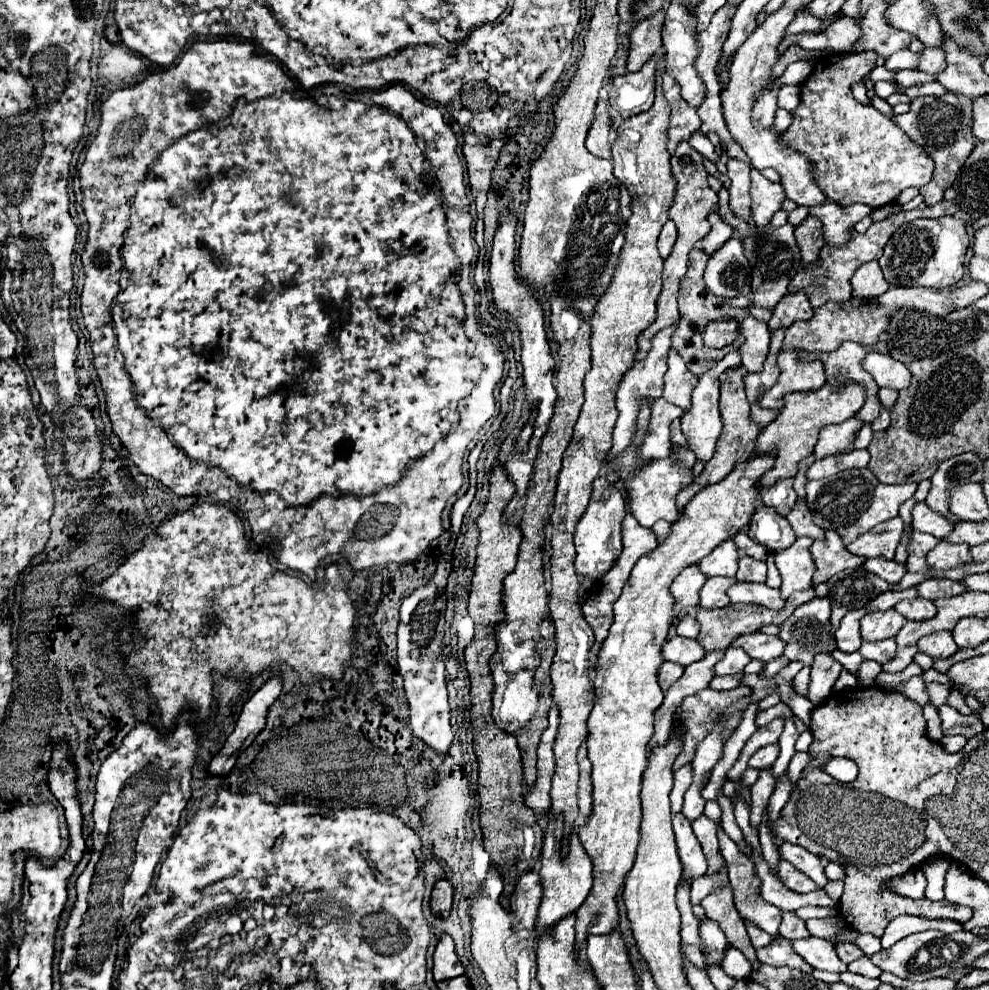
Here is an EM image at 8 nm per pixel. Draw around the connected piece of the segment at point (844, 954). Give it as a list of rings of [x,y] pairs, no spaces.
[[[837,943],[835,949],[837,949],[839,959],[845,961],[845,963],[851,963],[851,961],[855,961],[855,959],[859,959],[863,955],[863,951],[853,943]]]

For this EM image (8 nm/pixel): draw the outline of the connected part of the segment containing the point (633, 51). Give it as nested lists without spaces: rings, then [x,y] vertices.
[[[655,13],[653,17],[641,21],[629,35],[629,57],[627,69],[637,71],[647,63],[661,47],[661,29],[663,29],[665,13]]]

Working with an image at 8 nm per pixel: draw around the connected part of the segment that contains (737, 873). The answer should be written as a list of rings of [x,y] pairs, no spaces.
[[[719,831],[719,847],[721,847],[721,855],[725,857],[728,867],[728,877],[730,885],[733,889],[734,905],[739,912],[740,916],[755,925],[759,925],[763,931],[767,931],[771,937],[777,935],[777,929],[779,929],[779,923],[781,923],[781,917],[783,917],[783,911],[769,905],[767,901],[763,901],[759,897],[759,881],[755,877],[755,867],[751,863],[751,859],[747,855],[743,855],[737,847],[735,841],[731,841],[723,831]]]

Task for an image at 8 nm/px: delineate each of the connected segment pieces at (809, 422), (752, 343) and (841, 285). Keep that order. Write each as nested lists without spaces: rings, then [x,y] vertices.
[[[849,383],[841,391],[831,389],[829,385],[823,385],[817,391],[811,393],[789,393],[785,395],[785,405],[779,411],[777,419],[771,421],[761,435],[755,441],[755,455],[775,453],[775,465],[759,479],[759,489],[765,489],[769,485],[775,485],[779,479],[793,477],[797,473],[797,463],[813,451],[813,445],[817,441],[817,433],[823,425],[841,423],[849,417],[853,417],[865,401],[865,389],[861,385]]]
[[[749,315],[739,323],[739,331],[745,337],[745,341],[739,347],[741,365],[747,371],[761,371],[763,361],[765,361],[767,351],[769,351],[769,327],[767,327],[767,323]]]
[[[939,201],[937,205],[929,207],[925,203],[921,203],[917,209],[913,211],[901,211],[901,213],[895,213],[891,217],[887,217],[885,221],[881,223],[873,223],[865,233],[857,233],[857,231],[851,231],[851,237],[849,241],[843,245],[843,247],[831,247],[831,245],[823,245],[823,249],[820,251],[821,265],[815,267],[815,269],[801,269],[793,281],[789,283],[789,291],[805,291],[807,297],[809,297],[809,303],[811,307],[821,307],[825,301],[849,301],[851,299],[851,285],[849,285],[849,279],[853,277],[855,269],[867,261],[873,261],[873,259],[879,259],[881,253],[883,253],[883,247],[885,243],[891,239],[891,235],[897,231],[897,227],[901,227],[903,223],[909,223],[913,219],[919,219],[919,217],[929,217],[929,219],[937,219],[937,217],[945,217],[945,215],[955,215],[959,209],[953,201]]]

